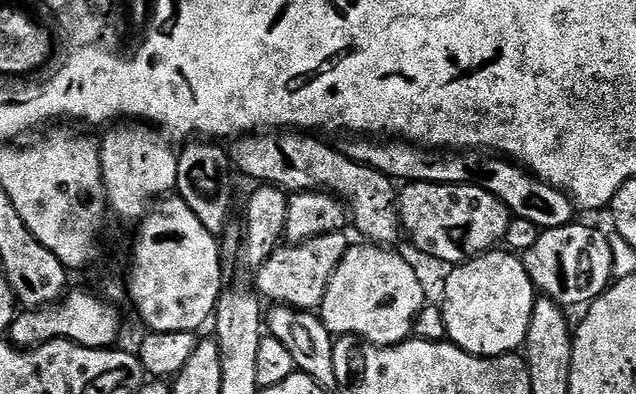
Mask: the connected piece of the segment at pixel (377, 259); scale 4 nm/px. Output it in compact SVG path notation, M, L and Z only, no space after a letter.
M370 242L352 243L347 249L323 299L321 315L331 335L359 336L381 346L412 339L415 319L429 296L415 268L390 247Z

